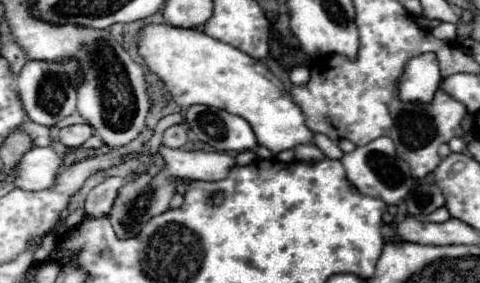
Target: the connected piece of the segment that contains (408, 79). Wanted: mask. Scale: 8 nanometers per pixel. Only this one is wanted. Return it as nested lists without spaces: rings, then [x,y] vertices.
[[[434,53],[408,59],[398,79],[398,99],[404,103],[430,103],[440,85],[440,67]]]

